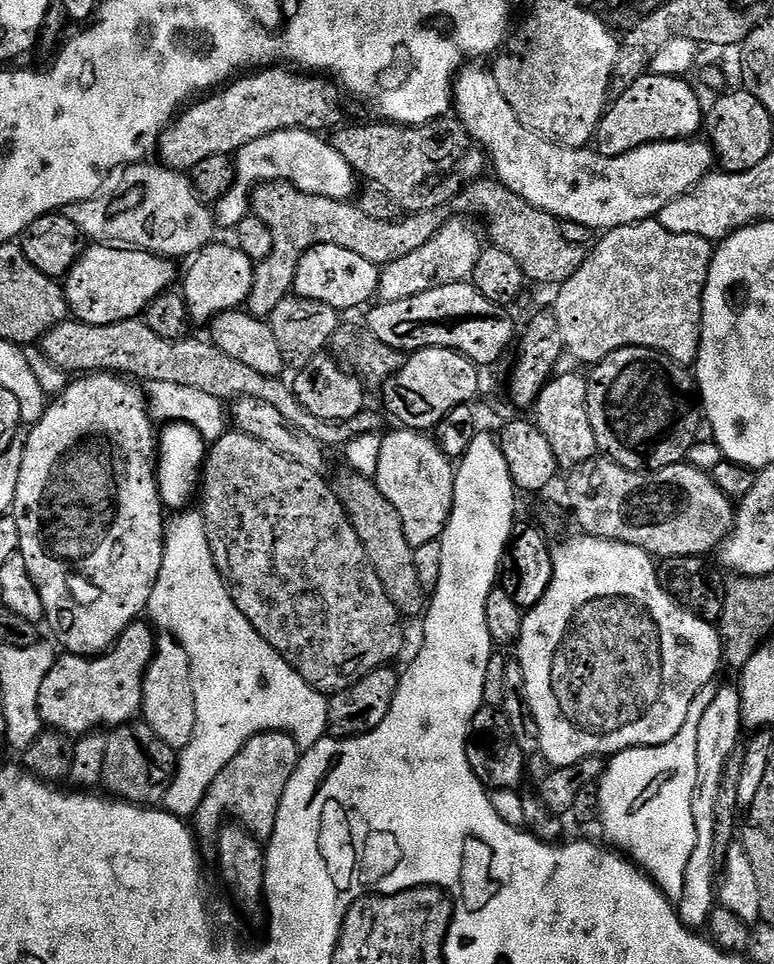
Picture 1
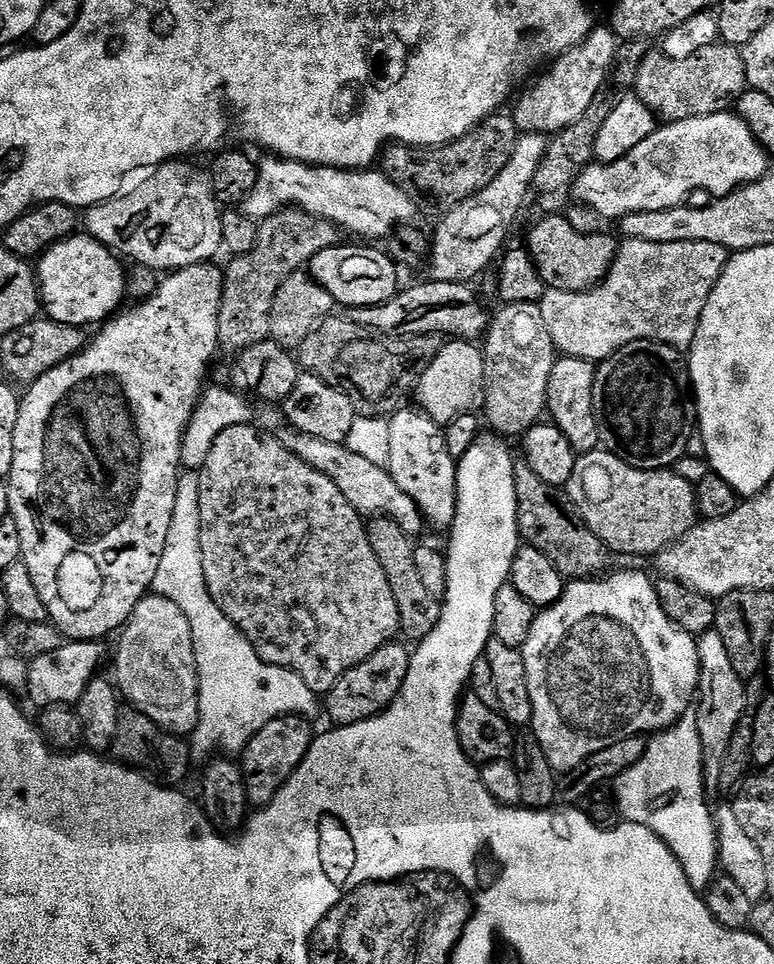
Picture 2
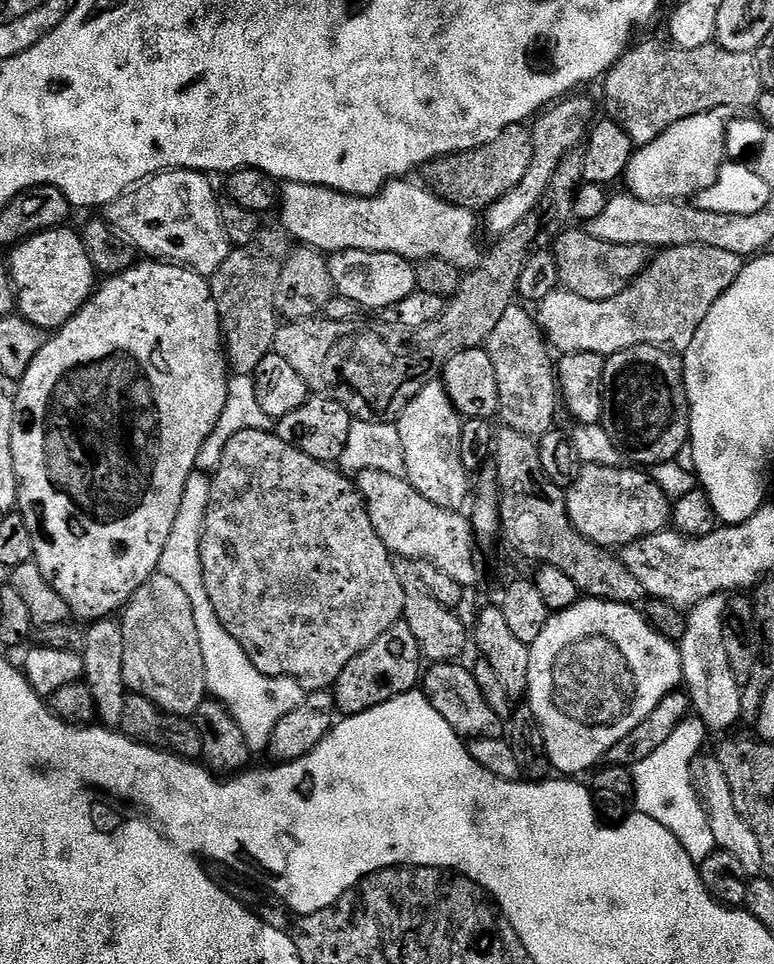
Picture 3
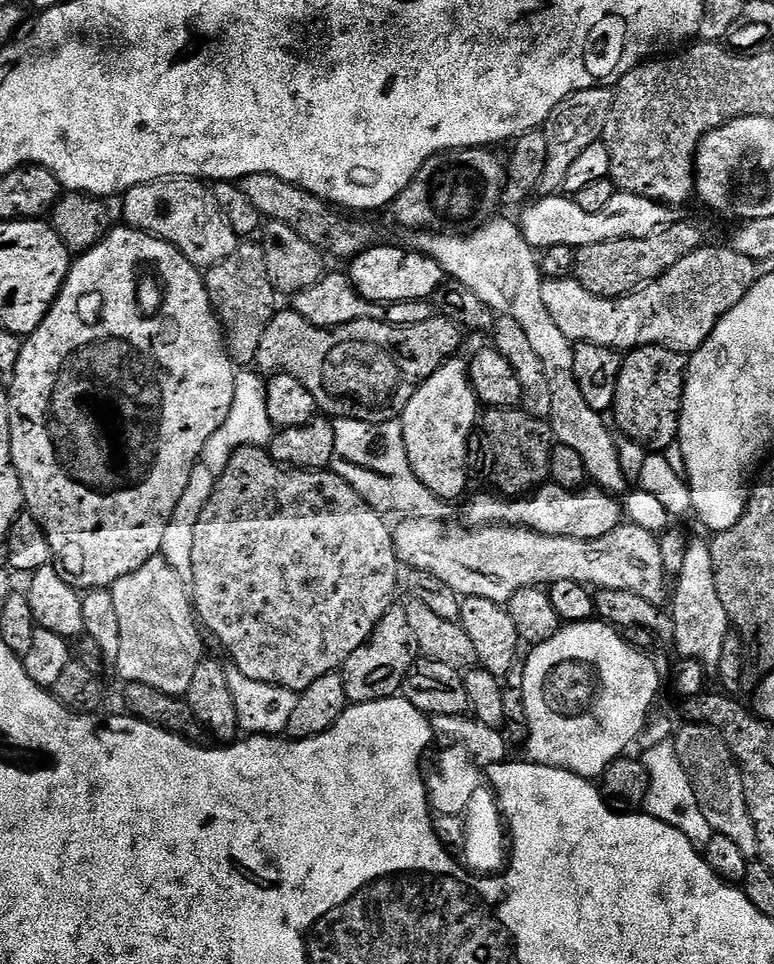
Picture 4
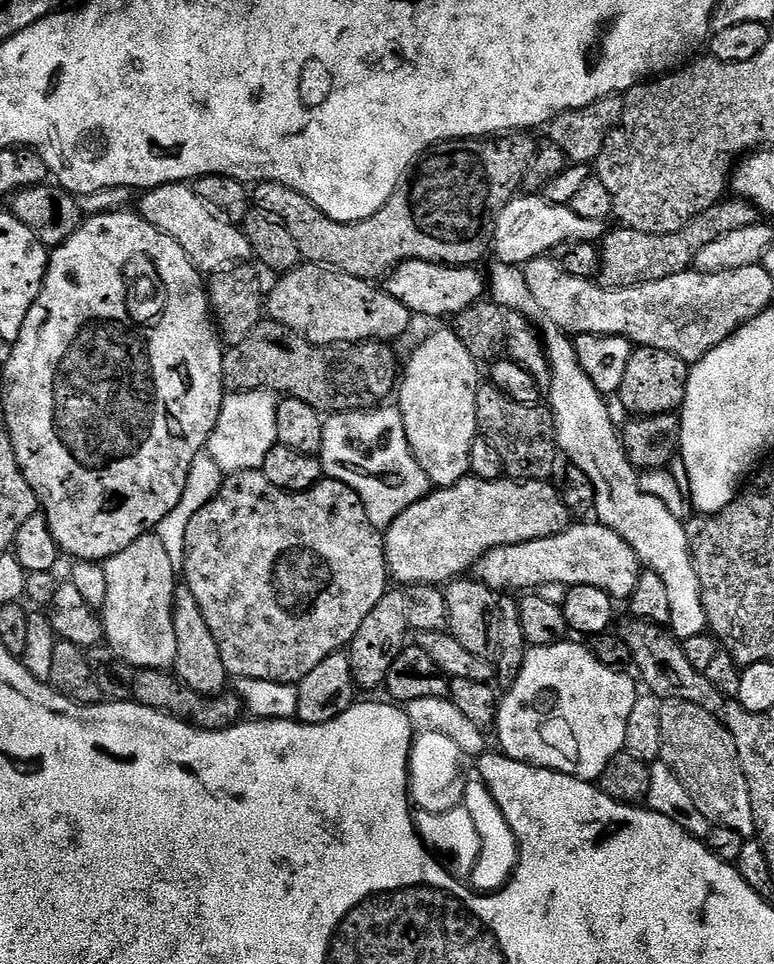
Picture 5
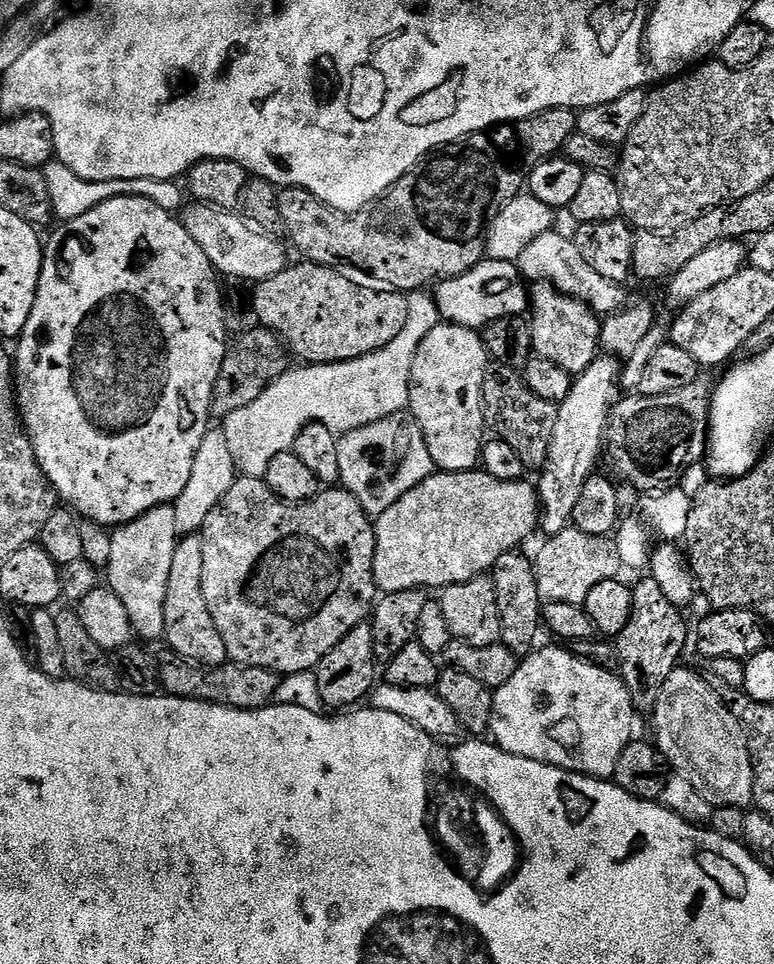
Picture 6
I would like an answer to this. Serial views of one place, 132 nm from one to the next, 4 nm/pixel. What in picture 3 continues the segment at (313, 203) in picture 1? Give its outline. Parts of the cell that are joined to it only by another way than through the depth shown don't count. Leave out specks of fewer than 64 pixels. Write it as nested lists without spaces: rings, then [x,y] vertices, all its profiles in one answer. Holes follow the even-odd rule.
[[[261,231],[249,244],[233,247],[226,262],[222,262],[222,266],[218,266],[216,273],[210,277],[212,297],[220,315],[224,354],[229,369],[237,376],[252,376],[262,358],[273,351],[276,343],[278,315],[274,290],[290,253],[289,241],[279,231],[276,232]]]

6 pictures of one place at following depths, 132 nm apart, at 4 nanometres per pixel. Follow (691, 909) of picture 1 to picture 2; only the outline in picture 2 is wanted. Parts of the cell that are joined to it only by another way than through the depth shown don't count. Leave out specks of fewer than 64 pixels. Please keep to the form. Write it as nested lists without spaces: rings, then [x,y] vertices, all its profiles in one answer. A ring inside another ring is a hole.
[[[716,629],[706,631],[697,639],[700,662],[700,685],[698,687],[698,710],[696,710],[696,725],[699,737],[702,738],[705,751],[704,759],[704,782],[705,789],[712,792],[719,789],[721,776],[721,762],[727,744],[732,740],[737,724],[744,718],[746,708],[745,681],[734,670],[729,651],[726,650],[725,642]]]

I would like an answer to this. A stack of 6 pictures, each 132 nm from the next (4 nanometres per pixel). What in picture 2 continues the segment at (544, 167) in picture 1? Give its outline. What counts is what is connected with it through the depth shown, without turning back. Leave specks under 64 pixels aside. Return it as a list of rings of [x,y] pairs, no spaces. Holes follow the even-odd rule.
[[[731,111],[674,120],[657,127],[656,131],[646,138],[630,154],[609,164],[593,162],[580,173],[574,185],[575,199],[580,199],[588,208],[593,208],[600,216],[612,222],[619,221],[622,216],[642,214],[643,212],[657,212],[667,208],[678,208],[691,192],[709,192],[709,197],[719,198],[729,196],[745,183],[744,159],[748,156],[748,148],[755,149],[756,140],[752,131],[748,129],[744,120]]]

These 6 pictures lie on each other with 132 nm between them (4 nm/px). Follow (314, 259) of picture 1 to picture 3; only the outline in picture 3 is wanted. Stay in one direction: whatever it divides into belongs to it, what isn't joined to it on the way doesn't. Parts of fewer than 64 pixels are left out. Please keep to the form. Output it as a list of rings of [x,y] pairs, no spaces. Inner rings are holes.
[[[346,250],[331,253],[328,260],[330,278],[335,291],[360,308],[395,309],[402,298],[417,291],[413,261],[389,252],[367,252],[366,250]]]

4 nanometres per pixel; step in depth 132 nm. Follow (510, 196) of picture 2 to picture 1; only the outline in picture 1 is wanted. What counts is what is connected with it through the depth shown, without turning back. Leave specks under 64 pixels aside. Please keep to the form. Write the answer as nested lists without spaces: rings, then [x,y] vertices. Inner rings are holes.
[[[449,219],[438,234],[426,242],[426,246],[418,246],[418,250],[406,254],[406,258],[398,258],[380,268],[378,296],[383,303],[402,302],[406,298],[414,298],[414,294],[426,294],[426,290],[458,284],[471,277],[482,251],[480,232],[468,221],[471,219],[456,219],[460,220]]]

